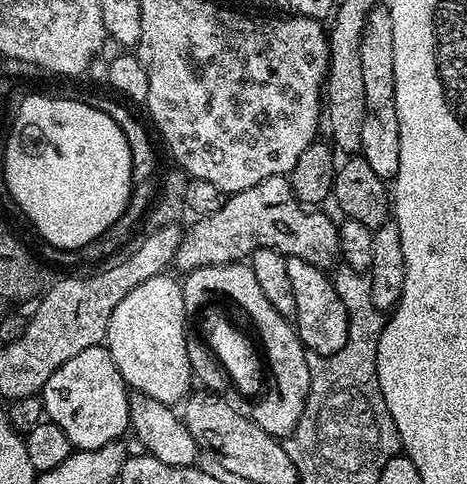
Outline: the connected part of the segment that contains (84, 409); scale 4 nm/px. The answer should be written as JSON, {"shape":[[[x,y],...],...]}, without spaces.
{"shape":[[[98,346],[79,350],[79,354],[75,354],[75,358],[63,362],[63,366],[59,366],[59,370],[55,370],[55,374],[51,374],[51,378],[47,378],[39,395],[45,407],[48,423],[59,426],[59,430],[63,430],[63,434],[67,434],[74,449],[90,452],[99,450],[99,446],[118,443],[122,439],[121,435],[130,431],[129,393],[130,389],[127,387],[125,379],[119,374],[119,366],[115,366],[108,347]]]}

